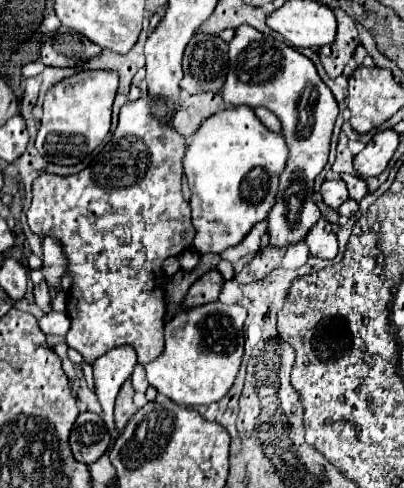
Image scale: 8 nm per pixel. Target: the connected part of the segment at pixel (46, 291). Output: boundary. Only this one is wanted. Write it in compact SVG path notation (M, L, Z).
M42 280L38 286L34 286L34 296L36 296L36 304L38 304L44 312L50 312L50 288L46 286L44 280Z

